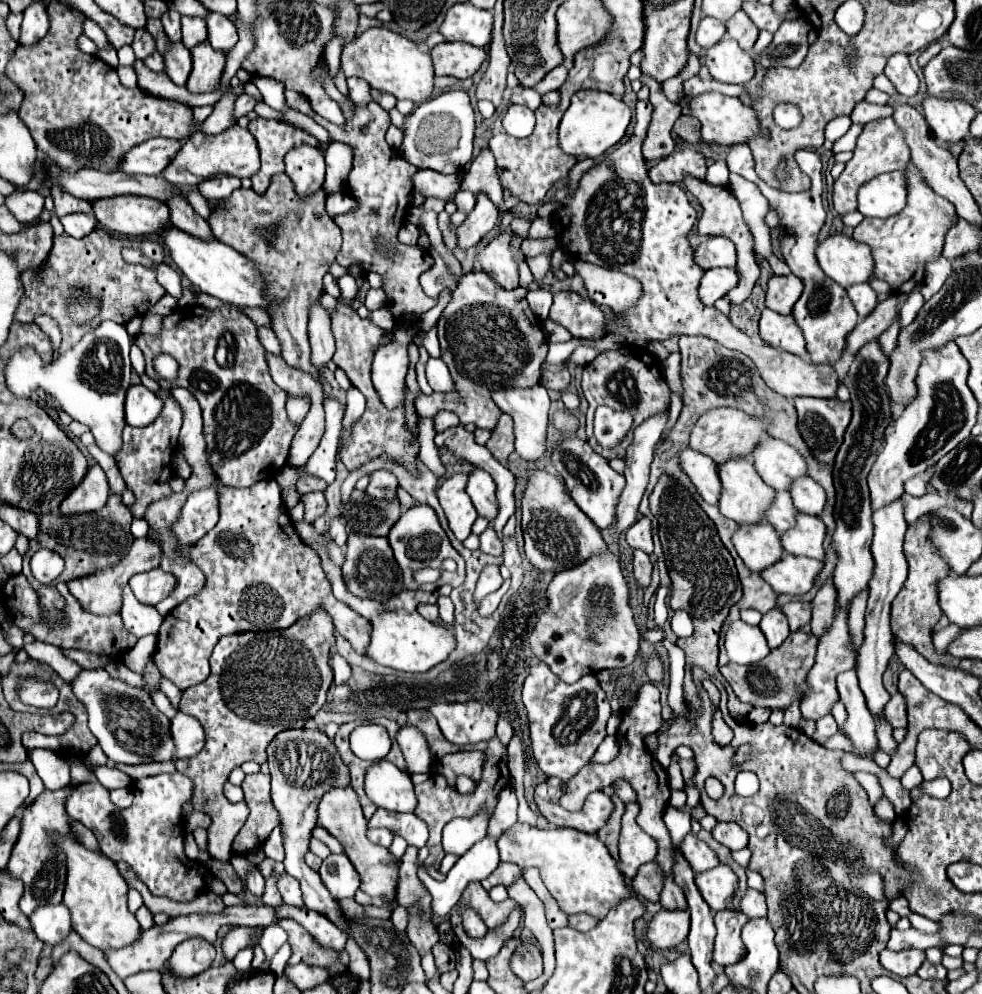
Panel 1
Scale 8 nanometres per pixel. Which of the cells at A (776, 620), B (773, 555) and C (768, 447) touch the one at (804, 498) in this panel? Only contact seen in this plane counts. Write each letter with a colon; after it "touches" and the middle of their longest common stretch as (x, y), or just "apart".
A: apart
B: apart
C: touches (794, 479)

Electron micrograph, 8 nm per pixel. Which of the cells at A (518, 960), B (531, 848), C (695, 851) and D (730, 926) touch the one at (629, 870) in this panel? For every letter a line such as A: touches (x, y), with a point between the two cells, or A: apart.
A: apart
B: touches (621, 873)
C: apart
D: apart

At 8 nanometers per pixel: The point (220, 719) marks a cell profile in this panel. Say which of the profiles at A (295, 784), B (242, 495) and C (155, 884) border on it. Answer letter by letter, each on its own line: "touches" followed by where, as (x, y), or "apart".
A: touches (276, 735)
B: touches (258, 631)
C: touches (189, 779)

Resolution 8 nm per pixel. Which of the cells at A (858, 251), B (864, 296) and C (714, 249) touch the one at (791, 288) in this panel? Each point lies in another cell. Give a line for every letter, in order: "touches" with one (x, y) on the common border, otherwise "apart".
A: apart
B: apart
C: apart

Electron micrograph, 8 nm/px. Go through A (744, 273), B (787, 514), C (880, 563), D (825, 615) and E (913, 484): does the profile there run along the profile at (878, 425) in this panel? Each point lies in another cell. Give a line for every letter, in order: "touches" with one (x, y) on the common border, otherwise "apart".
A: apart
B: apart
C: touches (870, 548)
D: touches (836, 590)
E: apart

